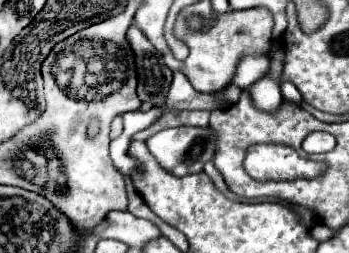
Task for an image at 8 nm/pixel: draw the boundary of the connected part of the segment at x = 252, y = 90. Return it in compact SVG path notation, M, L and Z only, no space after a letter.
M276 48L272 52L272 68L270 68L270 74L264 80L258 80L258 82L254 82L252 86L246 88L248 94L250 94L252 104L256 104L256 108L260 112L272 114L282 104L280 84L278 84L278 78L280 78L280 72L282 72L282 58L284 58L282 48Z

